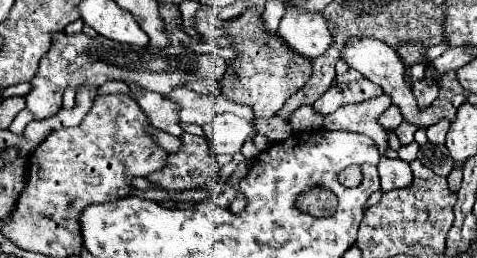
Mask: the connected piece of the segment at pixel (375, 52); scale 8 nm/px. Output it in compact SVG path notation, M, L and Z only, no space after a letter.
M361 38L361 40L355 40L353 44L347 46L345 58L347 58L349 68L361 72L365 78L369 78L371 82L379 84L379 86L383 88L383 92L391 96L393 104L399 106L403 118L405 118L407 122L415 124L417 128L429 128L429 126L437 124L439 120L455 122L455 112L457 112L457 110L455 110L455 106L453 106L447 98L437 98L437 100L435 100L431 106L427 106L427 108L419 108L419 106L417 106L417 100L415 100L411 88L409 88L407 82L405 82L404 75L406 67L403 62L399 60L399 56L395 54L395 50L393 50L393 54L391 54L391 48L389 48L387 44L383 44L383 42L379 42L379 40L373 40L373 38Z

